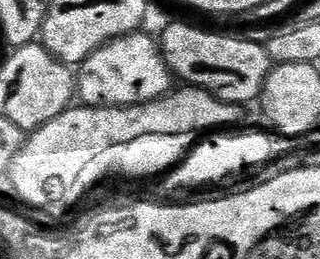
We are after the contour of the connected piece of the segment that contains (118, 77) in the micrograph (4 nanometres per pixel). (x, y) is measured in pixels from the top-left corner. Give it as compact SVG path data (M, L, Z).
M146 31L129 33L100 47L87 61L83 61L76 73L76 97L84 105L142 105L171 92L172 74L162 58L159 42L154 41Z

